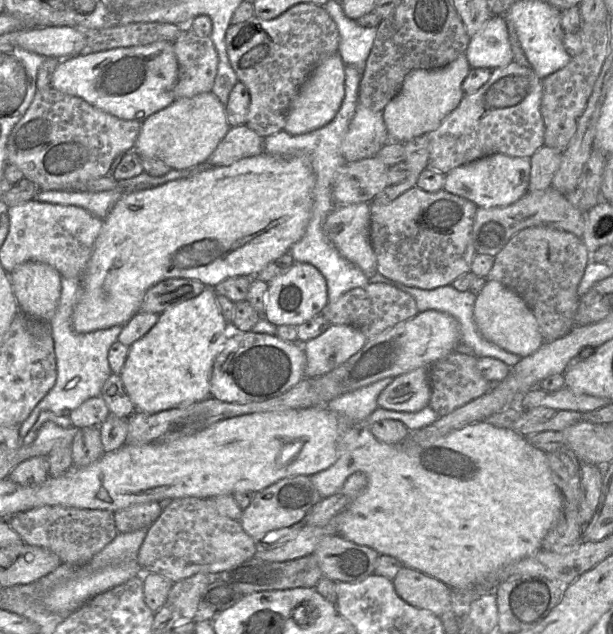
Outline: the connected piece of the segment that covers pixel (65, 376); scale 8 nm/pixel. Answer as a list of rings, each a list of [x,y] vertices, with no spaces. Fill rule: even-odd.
[[[61,278],[58,306],[49,323],[56,358],[56,382],[19,426],[19,439],[24,439],[43,413],[54,414],[58,417],[69,416],[72,410],[87,399],[100,396],[104,383],[112,374],[108,363],[108,352],[112,344],[118,340],[124,325],[116,325],[89,333],[76,332],[73,328],[72,316],[80,295],[81,281]]]

